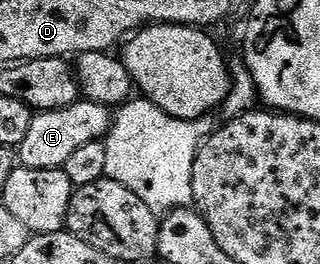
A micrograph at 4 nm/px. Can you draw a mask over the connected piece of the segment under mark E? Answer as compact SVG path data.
M80 99L69 107L44 109L36 112L29 123L25 139L17 146L17 161L25 169L61 169L65 159L73 155L85 143L106 138L111 130L113 113L108 106L95 101Z

